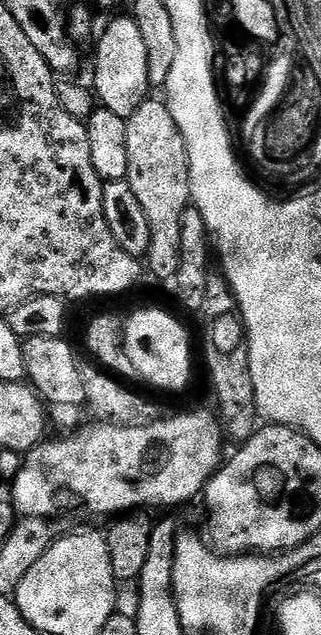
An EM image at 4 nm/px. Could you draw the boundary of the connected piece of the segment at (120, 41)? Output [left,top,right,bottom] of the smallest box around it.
[91,17,151,120]

